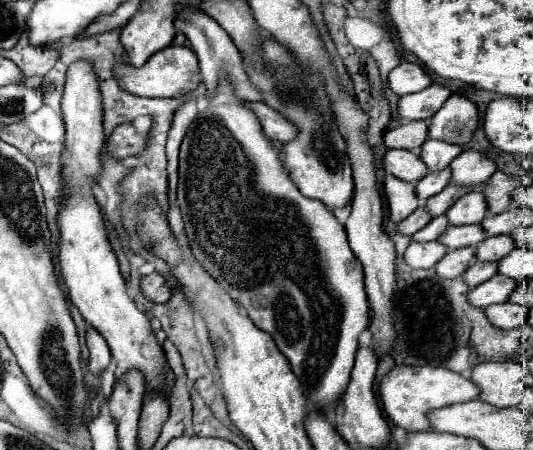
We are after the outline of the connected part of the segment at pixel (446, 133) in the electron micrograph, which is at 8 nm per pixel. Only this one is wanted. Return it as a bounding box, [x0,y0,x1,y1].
[429,94,479,146]

